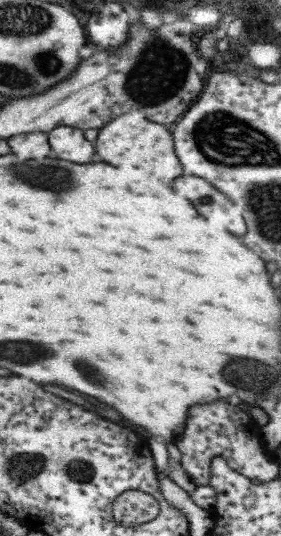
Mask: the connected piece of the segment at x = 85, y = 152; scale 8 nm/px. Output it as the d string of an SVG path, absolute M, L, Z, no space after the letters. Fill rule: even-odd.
M58 126L48 132L48 144L50 150L56 154L60 160L84 164L90 162L94 156L92 144L82 138L82 130L70 128L70 126Z

